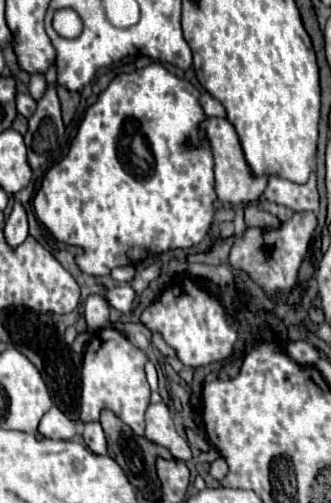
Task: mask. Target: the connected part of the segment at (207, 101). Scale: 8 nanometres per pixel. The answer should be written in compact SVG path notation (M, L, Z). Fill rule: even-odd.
M202 93L200 105L202 105L202 109L204 109L204 113L206 113L208 117L226 117L226 109L224 109L222 103L218 103L218 99L214 99L210 93Z

